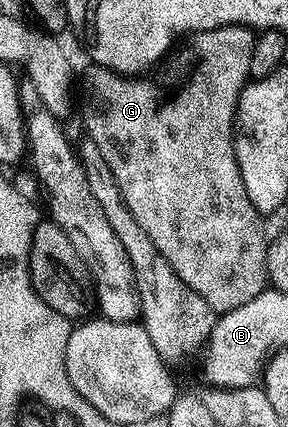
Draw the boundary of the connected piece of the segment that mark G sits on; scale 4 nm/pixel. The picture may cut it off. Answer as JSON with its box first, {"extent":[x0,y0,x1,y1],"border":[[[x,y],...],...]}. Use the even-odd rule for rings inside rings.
{"extent":[79,25,269,315],"border":[[[224,25],[218,29],[208,29],[205,33],[196,34],[193,45],[193,50],[189,53],[189,61],[181,61],[177,65],[177,70],[174,71],[173,77],[177,81],[181,81],[172,89],[169,85],[160,85],[157,81],[148,81],[148,76],[145,75],[126,75],[123,73],[116,73],[115,71],[103,67],[102,65],[90,64],[89,70],[85,74],[80,74],[79,83],[81,79],[81,117],[85,120],[85,134],[88,140],[95,143],[95,147],[99,147],[99,155],[103,155],[103,160],[106,161],[107,167],[111,167],[111,175],[115,175],[115,183],[119,183],[119,191],[123,195],[123,203],[127,203],[127,211],[131,211],[131,215],[135,215],[135,223],[139,223],[139,227],[143,227],[143,231],[147,231],[151,243],[155,243],[155,247],[159,247],[159,255],[163,255],[163,259],[167,259],[171,263],[171,267],[175,271],[175,275],[179,275],[179,279],[183,279],[183,283],[187,283],[187,287],[191,287],[191,291],[195,291],[195,295],[199,295],[209,306],[213,308],[214,314],[220,315],[227,311],[235,311],[235,307],[243,307],[243,303],[251,303],[251,299],[255,299],[255,295],[262,293],[267,287],[267,247],[269,246],[267,240],[267,232],[261,226],[263,221],[262,214],[257,212],[255,203],[251,203],[251,199],[247,199],[247,187],[243,187],[243,175],[239,175],[239,163],[235,159],[235,147],[233,146],[233,134],[235,132],[235,114],[237,111],[237,100],[243,91],[243,87],[250,80],[249,72],[251,71],[251,51],[255,47],[258,34],[250,29],[248,25]]]}

